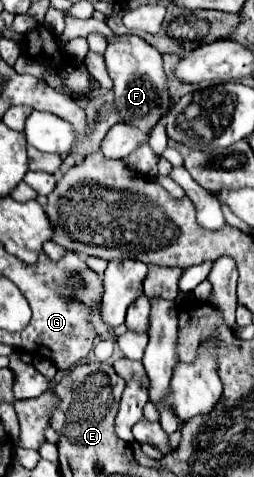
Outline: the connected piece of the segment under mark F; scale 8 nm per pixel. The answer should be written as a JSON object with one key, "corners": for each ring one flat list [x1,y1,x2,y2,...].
{"corners":[[122,34,116,36,116,40,108,40,104,58,106,58,106,70,114,84,112,88,114,106,120,116,120,122,132,124,142,132,150,132,172,104,166,90,166,72,162,64,162,54,156,48,152,48,146,40,132,34]]}

